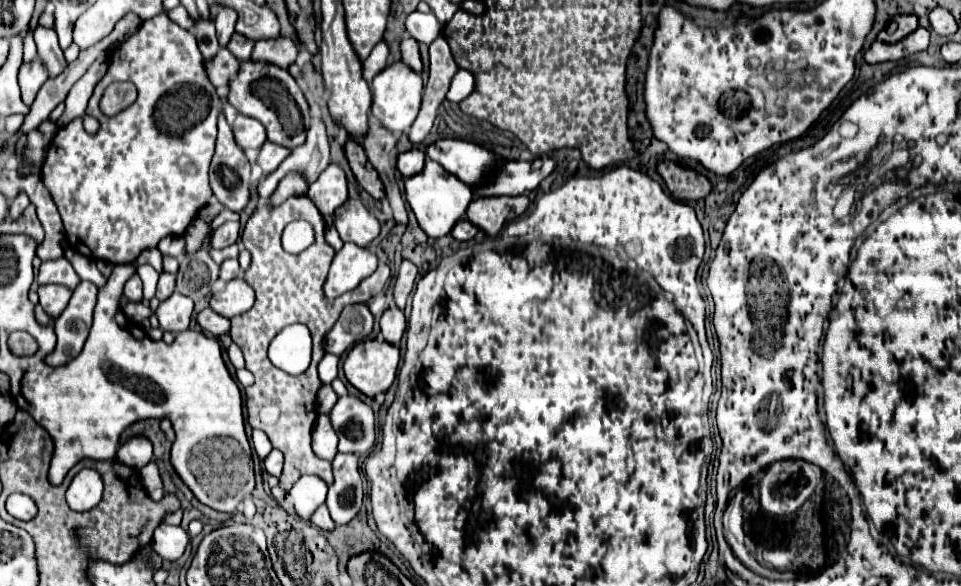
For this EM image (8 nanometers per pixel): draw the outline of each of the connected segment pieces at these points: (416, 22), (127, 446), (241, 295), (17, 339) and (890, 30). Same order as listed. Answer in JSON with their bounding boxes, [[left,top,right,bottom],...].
[[406,12,442,44],[116,436,152,470],[210,278,254,318],[8,332,38,356],[878,16,918,44]]

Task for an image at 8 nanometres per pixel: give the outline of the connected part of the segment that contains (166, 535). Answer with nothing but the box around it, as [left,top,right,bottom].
[152,526,188,560]

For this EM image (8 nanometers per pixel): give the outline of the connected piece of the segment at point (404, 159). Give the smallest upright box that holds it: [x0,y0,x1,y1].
[396,148,426,178]

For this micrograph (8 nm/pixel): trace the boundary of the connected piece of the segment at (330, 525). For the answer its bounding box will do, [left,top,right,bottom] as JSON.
[310,504,334,530]

